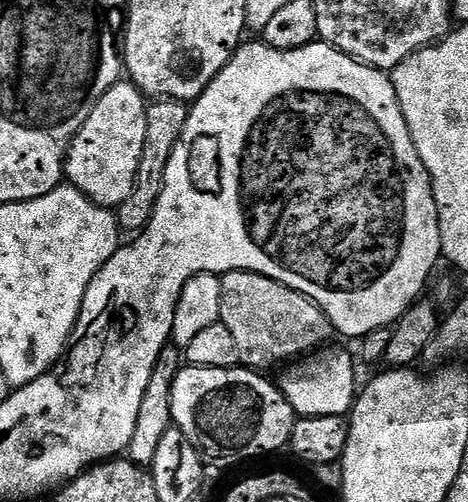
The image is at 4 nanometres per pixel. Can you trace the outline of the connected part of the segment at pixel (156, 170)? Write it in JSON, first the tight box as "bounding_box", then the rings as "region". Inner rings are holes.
{"bounding_box":[118,98,189,234],"region":[[[156,98],[148,104],[148,113],[146,114],[146,150],[142,150],[142,162],[138,166],[138,178],[130,198],[126,198],[126,202],[120,205],[118,209],[120,226],[125,233],[139,234],[152,221],[154,206],[160,197],[160,188],[164,185],[166,168],[170,166],[174,150],[182,138],[182,130],[186,130],[189,111],[189,105],[182,100]]]}

